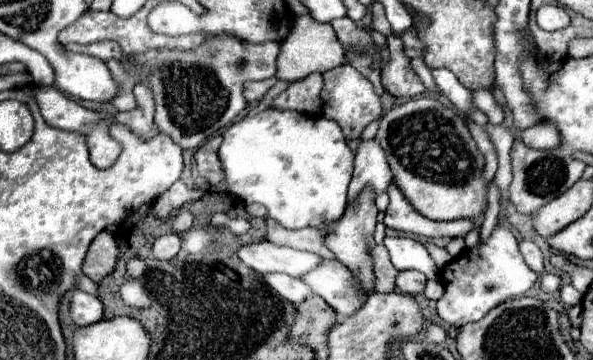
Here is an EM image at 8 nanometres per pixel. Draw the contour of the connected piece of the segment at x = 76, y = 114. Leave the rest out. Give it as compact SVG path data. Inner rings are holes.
M42 86L36 92L36 102L40 106L42 118L54 126L54 128L64 128L64 130L72 130L72 132L84 132L88 138L88 148L90 148L90 160L94 166L98 168L108 168L112 160L118 158L120 154L120 144L112 142L112 138L108 138L108 124L112 120L110 114L104 112L94 112L94 110L86 110L84 106L80 106L78 102L74 102L72 98L68 98L66 94L62 94L60 90L56 90L54 86Z

